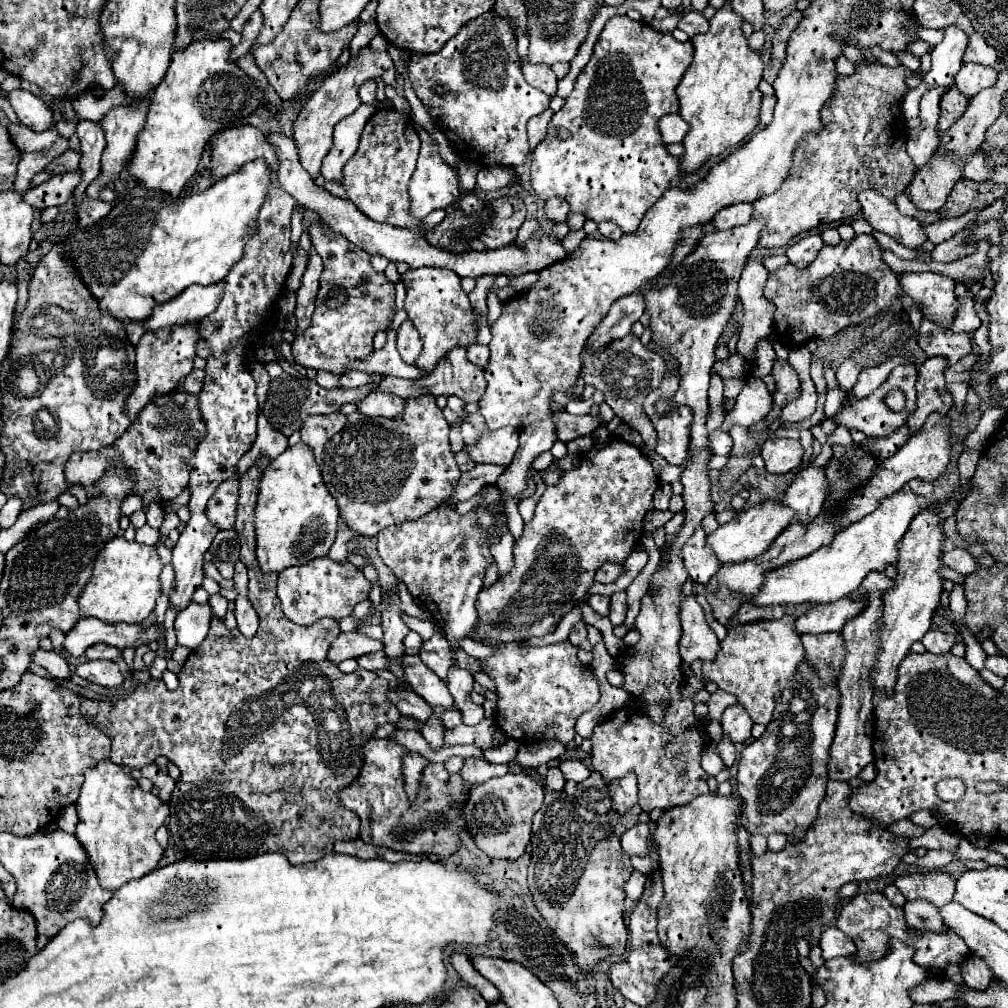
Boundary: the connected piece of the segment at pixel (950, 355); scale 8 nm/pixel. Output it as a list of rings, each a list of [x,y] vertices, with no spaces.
[[[922,319],[922,325],[918,329],[918,345],[922,347],[926,357],[942,355],[948,359],[950,365],[972,351],[972,341],[968,333],[954,333],[952,329],[944,331],[942,327],[936,327],[930,319]]]

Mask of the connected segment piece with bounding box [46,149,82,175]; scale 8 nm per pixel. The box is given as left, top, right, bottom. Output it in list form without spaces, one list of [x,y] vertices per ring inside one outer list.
[[[68,149],[66,153],[62,153],[60,157],[56,157],[48,167],[46,167],[46,171],[50,171],[50,173],[66,173],[66,171],[76,171],[78,169],[78,163],[80,163],[80,157],[82,157],[82,151],[78,149],[78,151],[72,151],[72,149]]]

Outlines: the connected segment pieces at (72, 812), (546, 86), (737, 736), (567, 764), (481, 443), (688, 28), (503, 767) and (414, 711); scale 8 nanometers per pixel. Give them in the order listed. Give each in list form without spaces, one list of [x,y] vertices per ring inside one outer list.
[[[70,804],[64,807],[64,809],[62,809],[55,823],[58,825],[58,828],[60,830],[73,834],[78,821],[79,820],[78,820],[78,815],[77,815],[75,805]]]
[[[524,63],[524,65],[522,65],[522,73],[524,73],[526,81],[528,81],[532,87],[544,91],[544,93],[550,95],[550,97],[556,93],[556,81],[558,81],[558,79],[556,79],[556,75],[554,75],[554,71],[552,71],[550,67]]]
[[[736,703],[736,705],[728,707],[724,711],[724,715],[722,715],[722,729],[724,729],[724,733],[730,735],[730,739],[734,743],[748,741],[752,737],[750,735],[752,727],[754,727],[752,717],[748,715],[748,711],[746,711],[746,707],[742,703]]]
[[[564,759],[560,761],[560,771],[564,773],[566,779],[572,779],[576,783],[580,783],[582,779],[586,779],[590,775],[590,769],[582,763],[582,761],[570,761],[570,759]]]
[[[465,412],[467,422],[480,433],[474,445],[464,445],[464,451],[476,463],[496,463],[508,465],[518,449],[520,431],[514,427],[504,427],[496,431],[486,431],[485,420],[480,413]]]
[[[690,11],[690,13],[686,13],[686,15],[678,21],[678,29],[686,31],[690,37],[694,37],[696,33],[706,33],[706,31],[708,31],[708,21],[702,17],[702,13]]]
[[[468,757],[460,775],[464,777],[464,781],[468,785],[476,785],[476,783],[484,783],[488,781],[490,777],[500,777],[504,773],[509,772],[508,764],[494,764],[488,763],[486,759],[474,759],[474,757]]]
[[[390,687],[388,689],[388,701],[398,707],[402,717],[412,717],[412,719],[418,719],[418,721],[426,721],[432,713],[432,707],[420,695],[416,695],[410,689]]]

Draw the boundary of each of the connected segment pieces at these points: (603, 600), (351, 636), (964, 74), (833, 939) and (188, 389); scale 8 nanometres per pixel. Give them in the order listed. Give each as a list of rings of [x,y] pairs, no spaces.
[[[590,595],[590,599],[588,599],[588,605],[598,613],[598,615],[608,615],[608,601],[610,601],[610,597],[604,597],[604,595]]]
[[[352,631],[352,633],[340,633],[336,643],[332,643],[330,647],[330,659],[338,665],[340,661],[344,659],[358,659],[366,653],[374,653],[383,649],[383,643],[381,641],[372,639],[364,633],[358,633],[358,631]]]
[[[964,63],[956,75],[956,87],[966,95],[974,97],[984,87],[992,87],[998,79],[994,67],[980,67],[978,63]]]
[[[828,927],[822,933],[822,937],[820,937],[820,949],[822,949],[822,957],[824,959],[834,959],[834,957],[854,955],[856,953],[854,941],[848,935],[844,935],[838,927]]]
[[[194,369],[190,375],[186,375],[180,383],[180,387],[176,391],[184,391],[184,393],[192,393],[196,395],[202,389],[202,381],[204,381],[204,371]]]

